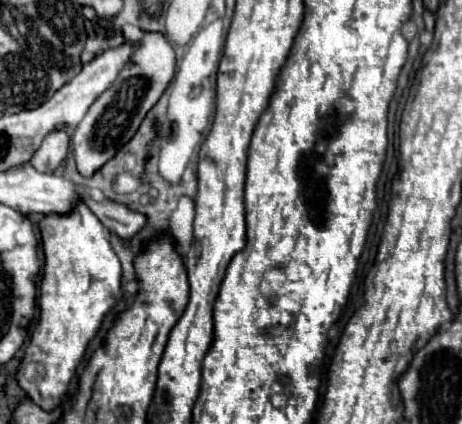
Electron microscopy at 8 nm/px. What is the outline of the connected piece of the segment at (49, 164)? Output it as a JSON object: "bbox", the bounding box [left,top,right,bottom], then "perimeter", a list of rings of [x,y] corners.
{"bbox":[31,130,69,172],"perimeter":[[[53,130],[45,136],[39,150],[31,158],[31,166],[37,172],[55,172],[57,166],[65,160],[69,150],[69,130]]]}

